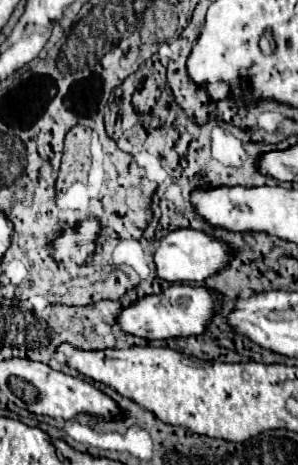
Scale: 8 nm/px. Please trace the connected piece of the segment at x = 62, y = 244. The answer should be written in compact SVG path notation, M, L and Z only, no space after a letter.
M85 219L79 223L77 231L65 231L59 235L59 239L53 243L53 257L57 261L71 259L77 265L85 263L87 257L95 251L97 245L97 233L99 225L95 219Z

